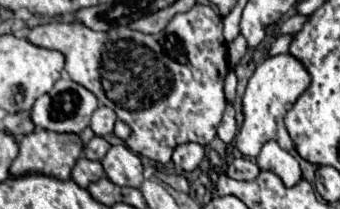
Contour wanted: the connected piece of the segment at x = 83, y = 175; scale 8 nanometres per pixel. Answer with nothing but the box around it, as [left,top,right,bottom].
[72,157,104,187]

